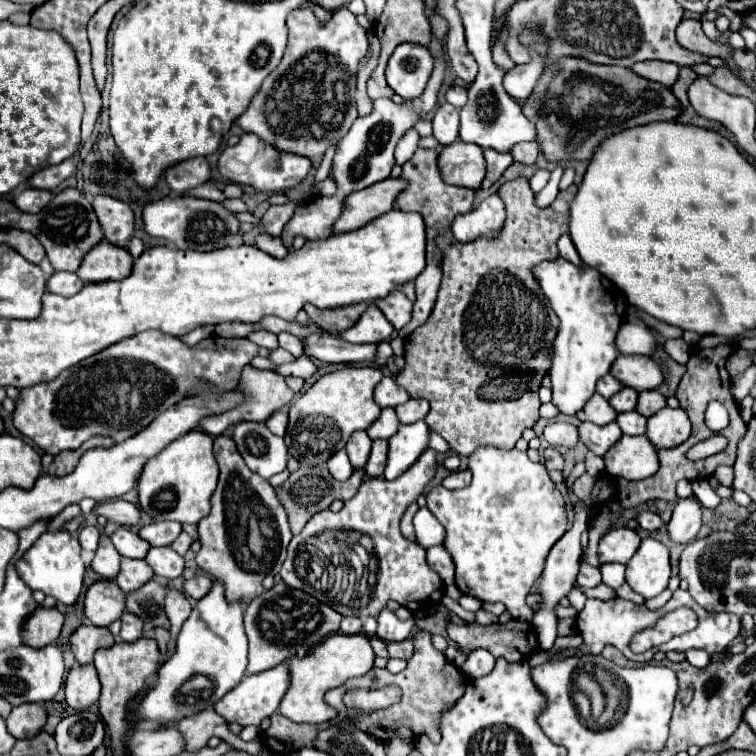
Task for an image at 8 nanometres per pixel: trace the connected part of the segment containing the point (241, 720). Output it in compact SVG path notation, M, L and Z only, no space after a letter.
M280 663L272 669L260 671L258 675L248 675L242 679L242 683L238 687L234 687L234 691L230 691L226 697L222 697L216 705L214 711L224 717L226 721L234 721L242 727L246 725L260 725L260 721L264 717L270 717L272 713L276 713L284 693L288 689L288 665Z

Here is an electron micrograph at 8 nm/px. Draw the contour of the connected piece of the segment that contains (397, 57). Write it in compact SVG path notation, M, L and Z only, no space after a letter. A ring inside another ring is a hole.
M402 43L392 53L386 67L388 85L404 99L420 97L434 69L428 47L420 43Z

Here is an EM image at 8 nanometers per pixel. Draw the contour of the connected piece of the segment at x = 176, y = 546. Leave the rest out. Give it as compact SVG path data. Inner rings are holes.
M180 533L178 537L176 537L176 541L170 545L176 553L180 553L180 555L184 555L188 549L190 549L190 543L192 543L192 539L190 539L190 535L188 533Z

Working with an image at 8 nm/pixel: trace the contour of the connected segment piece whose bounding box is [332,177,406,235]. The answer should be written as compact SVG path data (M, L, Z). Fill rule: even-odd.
M384 179L374 187L354 191L344 199L340 219L334 223L332 233L348 233L364 227L372 219L388 213L394 205L396 195L406 187L404 179Z

